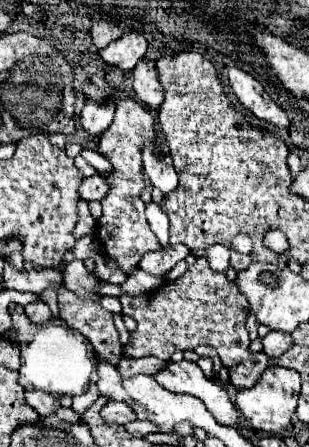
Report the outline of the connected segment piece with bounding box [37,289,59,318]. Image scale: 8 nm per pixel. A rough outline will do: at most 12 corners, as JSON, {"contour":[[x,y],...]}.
{"contour":[[46,289],[37,294],[54,318],[59,318],[57,293]]}

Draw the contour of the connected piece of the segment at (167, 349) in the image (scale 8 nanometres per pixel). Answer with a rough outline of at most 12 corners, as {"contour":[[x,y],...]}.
{"contour":[[199,257],[177,281],[119,295],[125,357],[249,351],[247,299]]}

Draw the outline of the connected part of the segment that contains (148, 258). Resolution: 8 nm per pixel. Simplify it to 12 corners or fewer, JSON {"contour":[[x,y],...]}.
{"contour":[[185,245],[147,253],[139,269],[163,277],[189,255]]}

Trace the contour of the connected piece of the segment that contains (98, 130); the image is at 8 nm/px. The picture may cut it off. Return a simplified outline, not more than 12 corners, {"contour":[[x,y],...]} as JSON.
{"contour":[[85,101],[81,127],[101,135],[113,121],[115,105]]}

